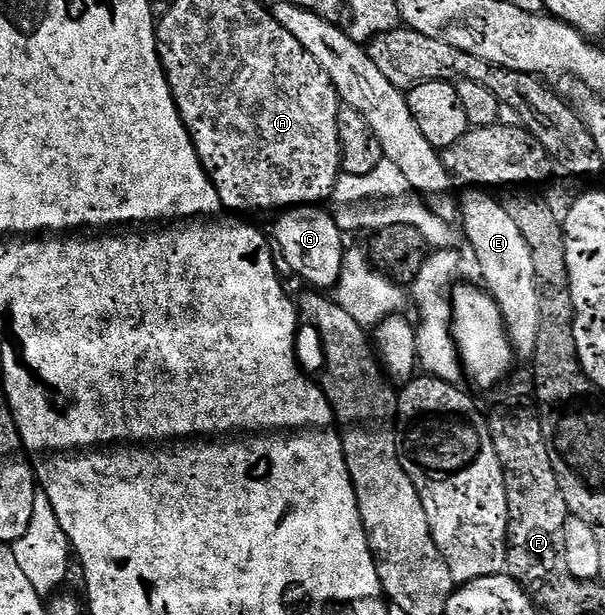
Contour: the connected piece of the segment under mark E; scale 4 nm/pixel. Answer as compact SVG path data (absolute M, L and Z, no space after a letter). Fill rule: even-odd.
M479 188L468 189L464 198L461 198L461 230L466 243L473 248L473 254L479 264L484 287L501 308L503 322L507 326L507 332L511 338L516 355L520 358L532 359L537 346L537 335L540 331L540 308L543 305L541 292L536 278L533 254L521 229L507 212L504 203L487 195L486 191Z

